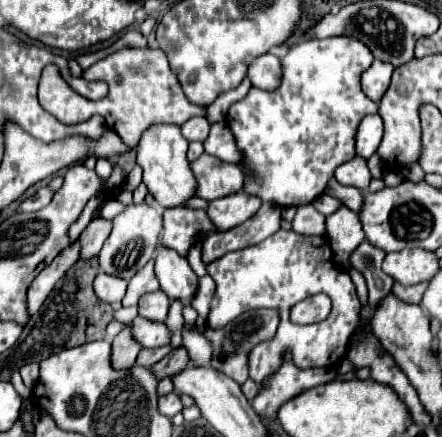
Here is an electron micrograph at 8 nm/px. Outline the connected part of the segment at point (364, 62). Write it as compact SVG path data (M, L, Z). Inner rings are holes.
M329 37L309 39L293 45L281 59L283 79L277 89L263 91L251 87L245 99L231 105L227 113L227 125L235 135L235 143L241 153L239 167L249 169L245 175L243 191L271 201L279 207L297 207L313 203L327 187L333 171L353 159L355 135L361 119L369 113L377 113L377 105L361 91L361 73L373 63L371 51L353 37Z

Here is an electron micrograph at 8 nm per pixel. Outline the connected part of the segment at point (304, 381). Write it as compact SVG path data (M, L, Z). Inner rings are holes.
M283 363L281 369L263 383L263 389L253 399L253 409L259 417L275 421L275 415L281 403L299 395L299 391L307 391L307 387L333 381L333 377L335 377L335 371L327 371L327 369L299 371L295 369L293 363Z

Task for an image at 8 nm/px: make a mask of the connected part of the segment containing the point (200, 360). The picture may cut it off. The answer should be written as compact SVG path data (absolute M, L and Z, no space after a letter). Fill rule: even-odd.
M193 325L185 327L185 331L183 331L183 345L187 347L193 365L209 365L211 355L213 355L211 341L207 341L205 335L197 333Z

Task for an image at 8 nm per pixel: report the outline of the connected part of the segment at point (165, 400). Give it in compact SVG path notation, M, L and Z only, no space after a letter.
M171 391L171 393L163 395L163 397L159 397L159 413L163 413L165 417L173 417L181 409L183 409L183 403L181 403L179 393Z

